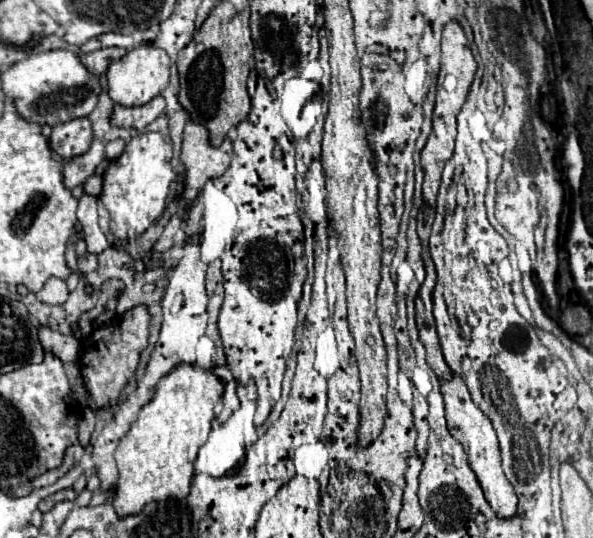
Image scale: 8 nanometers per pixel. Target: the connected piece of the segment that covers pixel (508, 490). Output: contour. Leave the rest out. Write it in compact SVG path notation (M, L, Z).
M422 294L416 302L416 324L420 330L420 340L426 346L426 362L428 366L436 372L436 376L440 378L440 390L444 396L444 404L446 404L446 420L448 420L448 430L450 434L464 446L466 454L468 454L468 462L470 468L476 472L478 482L484 490L484 496L488 500L488 504L492 506L492 510L496 512L498 518L514 518L516 516L516 508L518 508L518 498L516 492L512 488L512 484L506 480L504 470L502 470L502 462L500 462L500 448L498 448L498 438L496 432L492 428L492 422L488 420L488 416L482 414L482 410L472 402L468 388L464 384L464 380L454 374L448 364L444 362L442 356L442 348L438 342L438 334L436 334L436 324L434 324L434 316L432 310L426 310L428 302L422 300Z

